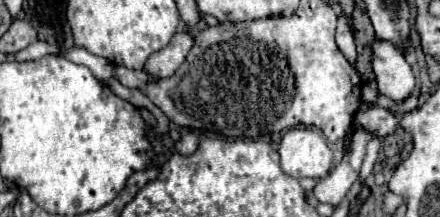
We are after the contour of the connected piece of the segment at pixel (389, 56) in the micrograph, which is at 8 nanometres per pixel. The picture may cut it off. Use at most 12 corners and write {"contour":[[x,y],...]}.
{"contour":[[374,41],[372,67],[382,95],[400,103],[414,91],[402,51]]}

